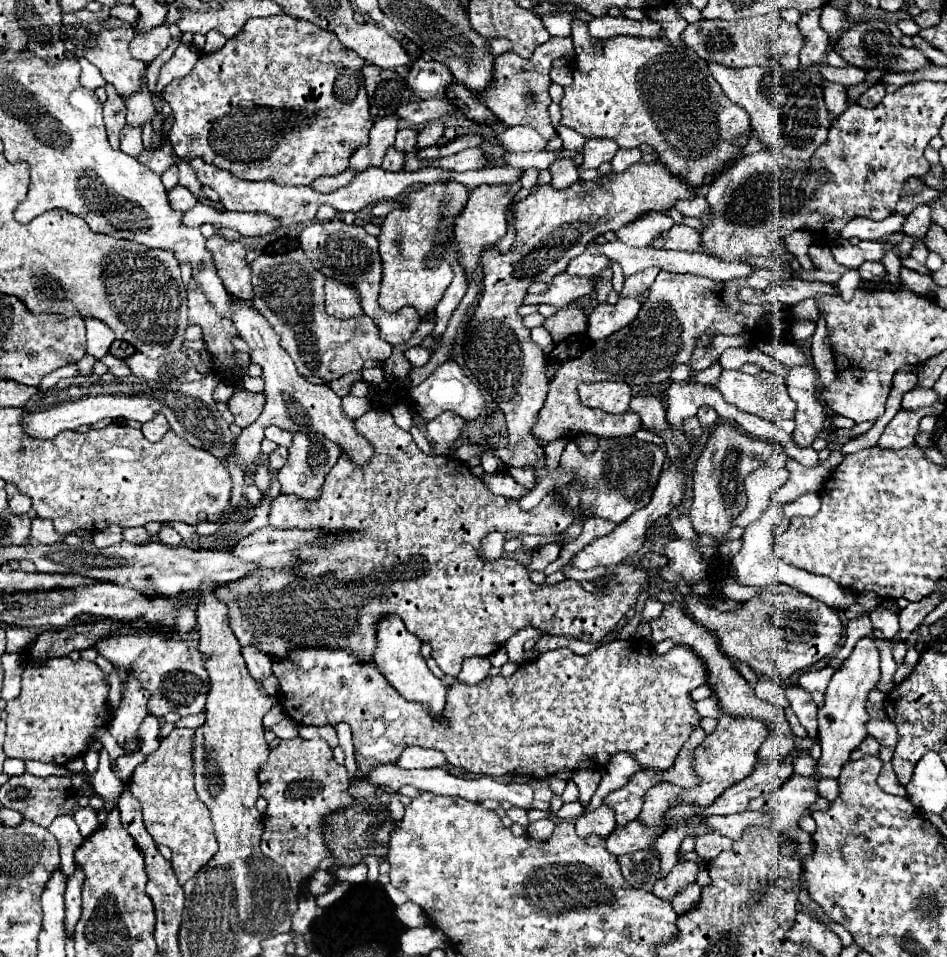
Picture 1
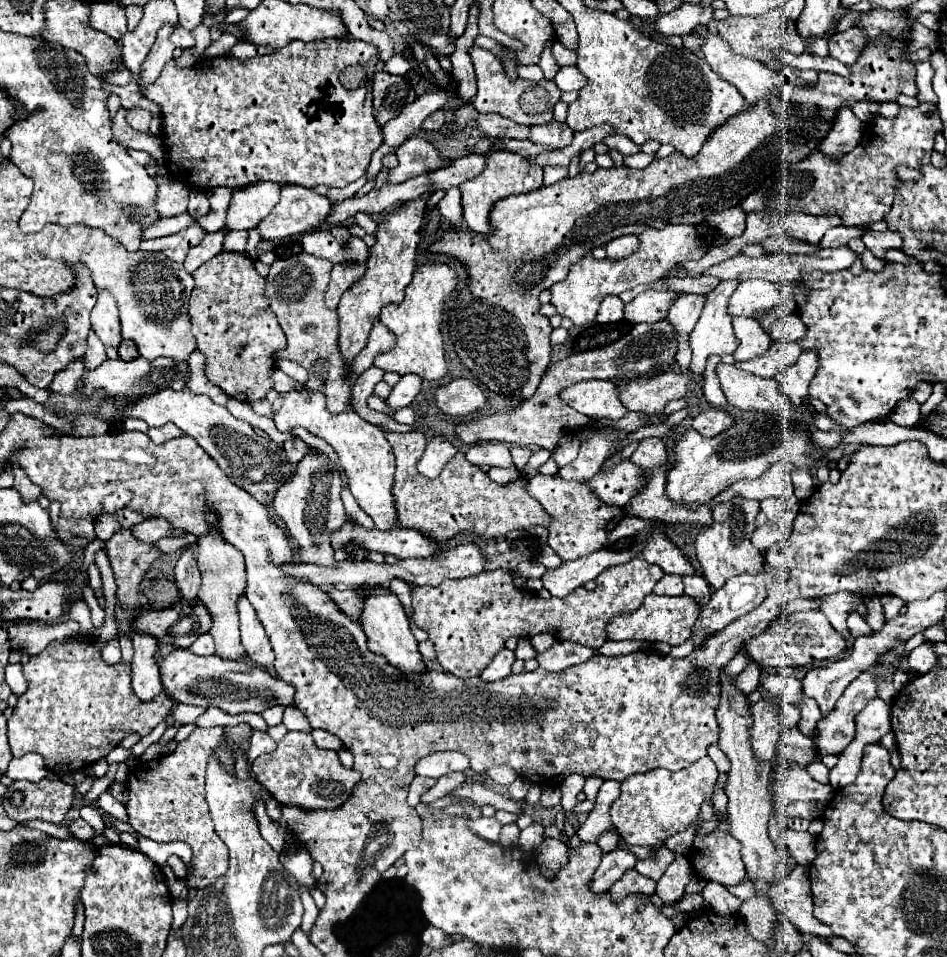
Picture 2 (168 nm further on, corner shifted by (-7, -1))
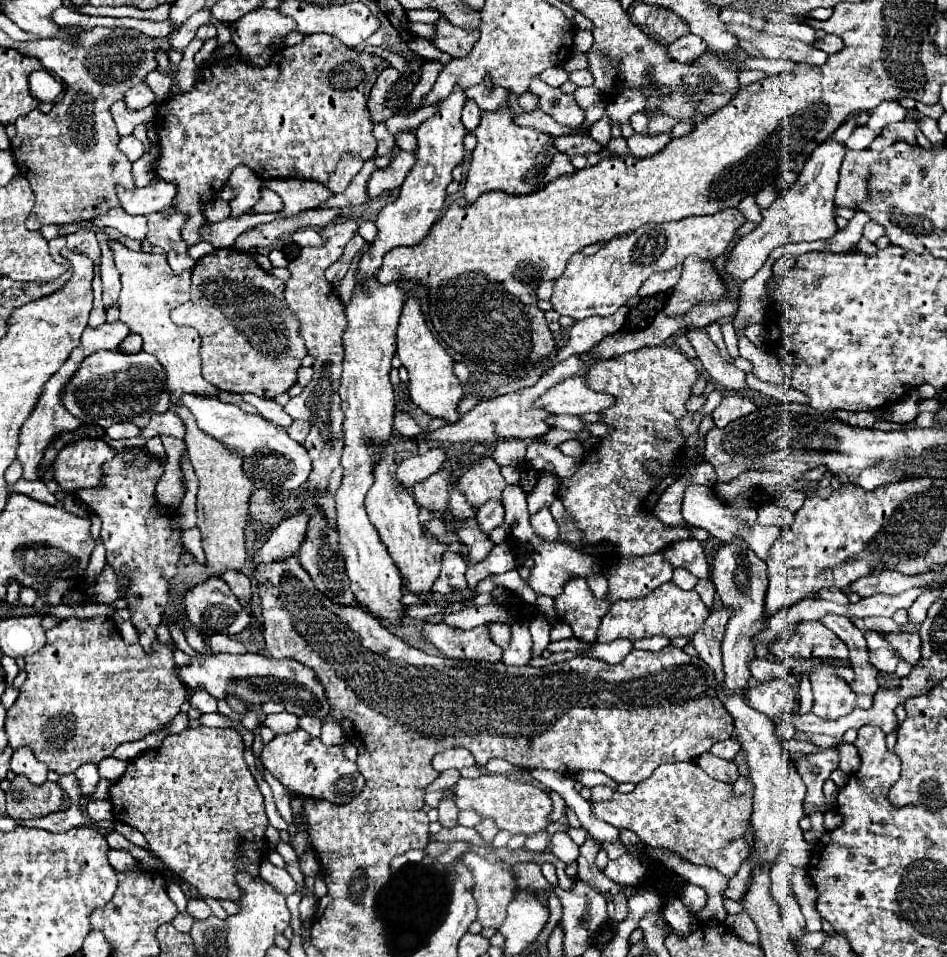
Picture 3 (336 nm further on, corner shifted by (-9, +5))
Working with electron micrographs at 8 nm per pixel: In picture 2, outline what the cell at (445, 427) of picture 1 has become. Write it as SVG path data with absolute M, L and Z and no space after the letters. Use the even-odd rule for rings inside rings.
M435 437L427 443L419 463L417 463L417 469L421 475L429 477L429 479L435 479L441 469L445 467L445 463L457 453L458 449L455 449L445 437Z

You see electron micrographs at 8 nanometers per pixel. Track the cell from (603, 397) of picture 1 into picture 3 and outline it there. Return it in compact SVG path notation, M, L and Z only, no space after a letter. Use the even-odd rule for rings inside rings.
M569 377L549 391L545 391L537 399L537 407L549 413L569 413L569 415L583 415L583 413L603 413L607 407L615 403L615 397L609 393L593 391L583 377Z

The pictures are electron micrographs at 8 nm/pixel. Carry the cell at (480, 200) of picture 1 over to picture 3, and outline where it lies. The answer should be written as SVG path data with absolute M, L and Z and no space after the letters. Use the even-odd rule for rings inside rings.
M509 109L483 111L481 123L475 129L475 135L477 135L477 147L473 151L473 159L471 159L465 189L463 189L465 201L469 205L489 191L531 193L545 187L549 181L575 171L571 165L571 159L565 153L547 149L547 147L555 147L551 135L539 133L531 127L515 125L513 113ZM533 143L537 143L539 147L535 147Z

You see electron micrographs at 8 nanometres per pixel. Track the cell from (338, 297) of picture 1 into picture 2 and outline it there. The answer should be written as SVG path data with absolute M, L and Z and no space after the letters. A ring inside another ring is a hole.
M337 263L331 271L331 281L327 285L325 291L325 303L329 309L337 309L337 303L341 299L341 295L365 273L365 265L363 263Z

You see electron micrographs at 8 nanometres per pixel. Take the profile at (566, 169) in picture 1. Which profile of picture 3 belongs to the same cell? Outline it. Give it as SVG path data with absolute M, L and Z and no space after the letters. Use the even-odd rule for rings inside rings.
M603 115L589 131L591 139L595 139L597 143L601 143L601 147L607 147L607 143L611 141L611 125L609 125L609 117Z

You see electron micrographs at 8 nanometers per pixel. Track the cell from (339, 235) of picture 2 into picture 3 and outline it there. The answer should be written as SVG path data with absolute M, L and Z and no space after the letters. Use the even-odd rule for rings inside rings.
M301 229L297 233L293 233L293 241L301 247L319 247L321 243L325 243L325 237L319 235L319 229Z

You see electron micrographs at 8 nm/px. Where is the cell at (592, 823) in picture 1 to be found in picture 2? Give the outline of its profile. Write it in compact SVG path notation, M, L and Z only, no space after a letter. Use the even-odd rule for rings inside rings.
M607 831L607 833L601 835L599 841L597 841L597 845L603 849L603 853L613 851L613 849L617 847L617 843L619 843L619 835L617 835L617 831Z

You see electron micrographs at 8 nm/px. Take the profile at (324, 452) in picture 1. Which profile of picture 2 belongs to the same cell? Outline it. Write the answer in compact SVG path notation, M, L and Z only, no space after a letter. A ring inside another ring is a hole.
M309 449L305 459L297 465L295 477L291 481L283 483L275 495L273 507L275 513L281 517L285 523L287 533L295 539L299 547L299 561L303 563L315 563L321 567L335 567L333 553L335 549L331 547L331 533L335 533L343 521L345 521L345 509L341 501L341 489L343 481L339 479L337 465L319 449Z

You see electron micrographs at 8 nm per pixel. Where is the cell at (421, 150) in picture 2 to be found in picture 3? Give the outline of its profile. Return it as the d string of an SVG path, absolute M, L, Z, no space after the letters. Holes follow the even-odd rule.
M399 151L399 155L389 163L389 167L385 169L377 169L367 183L367 193L369 197L375 195L383 195L387 191L395 191L401 187L401 183L405 181L407 173L411 171L415 161L415 153L413 151Z

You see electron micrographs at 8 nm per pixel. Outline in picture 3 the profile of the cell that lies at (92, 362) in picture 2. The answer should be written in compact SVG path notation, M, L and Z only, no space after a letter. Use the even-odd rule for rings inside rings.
M97 265L97 277L93 279L93 291L95 291L95 301L93 301L93 311L89 317L89 327L97 329L97 325L101 327L105 323L105 309L103 309L103 301L101 301L101 281L99 281L99 265Z

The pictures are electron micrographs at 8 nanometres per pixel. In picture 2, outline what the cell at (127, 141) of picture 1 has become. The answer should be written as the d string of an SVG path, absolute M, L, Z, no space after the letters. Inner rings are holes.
M129 109L127 111L127 123L135 129L135 131L149 131L149 123L151 123L151 113L147 109Z

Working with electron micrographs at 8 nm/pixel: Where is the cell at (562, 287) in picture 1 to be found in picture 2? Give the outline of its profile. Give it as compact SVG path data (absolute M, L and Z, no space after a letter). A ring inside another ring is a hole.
M705 223L701 225L669 225L667 229L647 229L639 235L639 249L633 251L625 259L603 259L597 261L593 257L583 257L569 267L569 275L565 281L555 283L551 291L551 305L555 305L561 317L569 317L574 325L583 326L595 320L603 295L619 295L637 285L647 285L663 277L671 265L687 259L699 259L713 245L717 231ZM701 241L701 255L699 255ZM597 307L597 309L595 309Z

